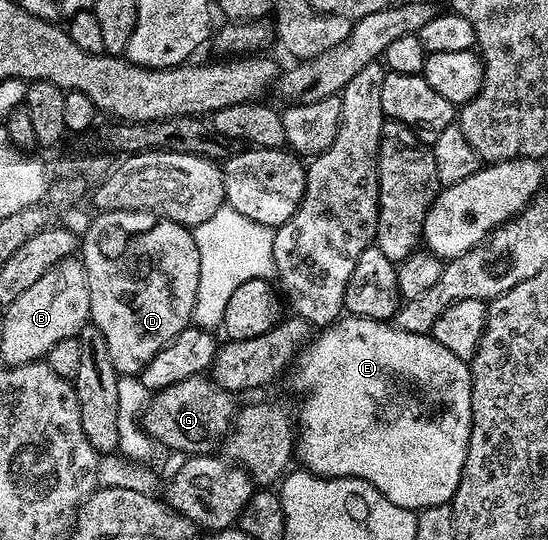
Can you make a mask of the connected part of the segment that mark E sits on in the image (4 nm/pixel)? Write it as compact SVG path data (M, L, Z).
M342 317L336 323L324 328L321 335L305 344L301 348L291 367L293 387L302 391L305 396L301 399L301 412L295 415L295 455L302 459L304 466L322 479L365 479L383 497L387 497L395 505L414 513L431 505L443 505L453 498L455 489L461 480L463 465L467 457L467 445L473 418L471 417L471 373L469 363L455 357L435 341L432 334L416 335L405 331L389 321L379 319L359 319L356 317Z

